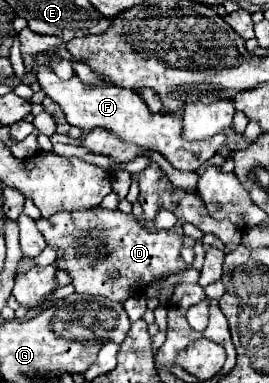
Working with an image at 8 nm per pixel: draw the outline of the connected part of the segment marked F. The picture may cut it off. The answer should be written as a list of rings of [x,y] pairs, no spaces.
[[[46,64],[36,66],[36,78],[46,96],[50,96],[62,108],[70,126],[78,126],[84,132],[90,132],[94,128],[106,128],[124,138],[126,142],[148,146],[150,150],[160,152],[178,170],[198,170],[200,164],[212,158],[224,144],[222,134],[202,142],[182,140],[182,118],[178,114],[150,114],[146,102],[138,94],[132,94],[132,90],[118,86],[90,86],[84,84],[76,74],[70,80],[62,80]]]

